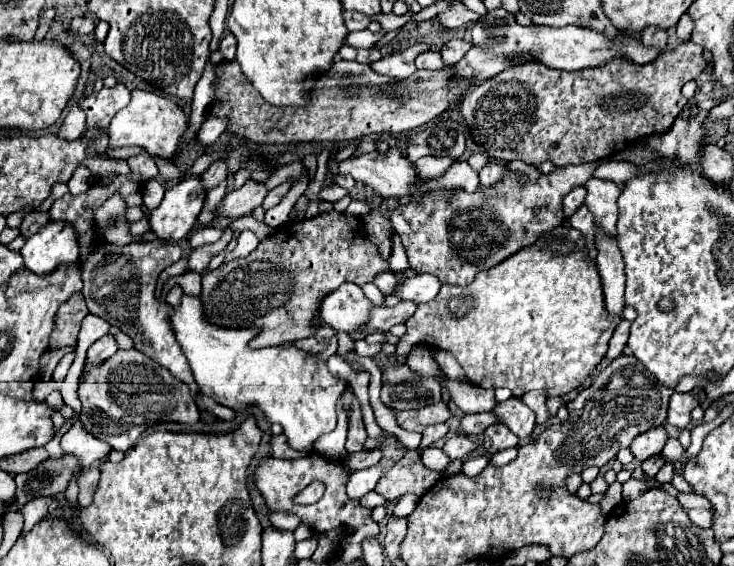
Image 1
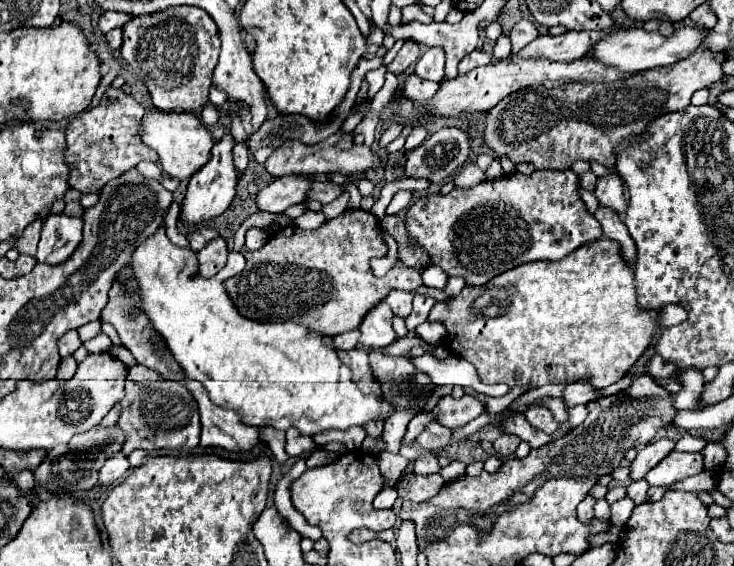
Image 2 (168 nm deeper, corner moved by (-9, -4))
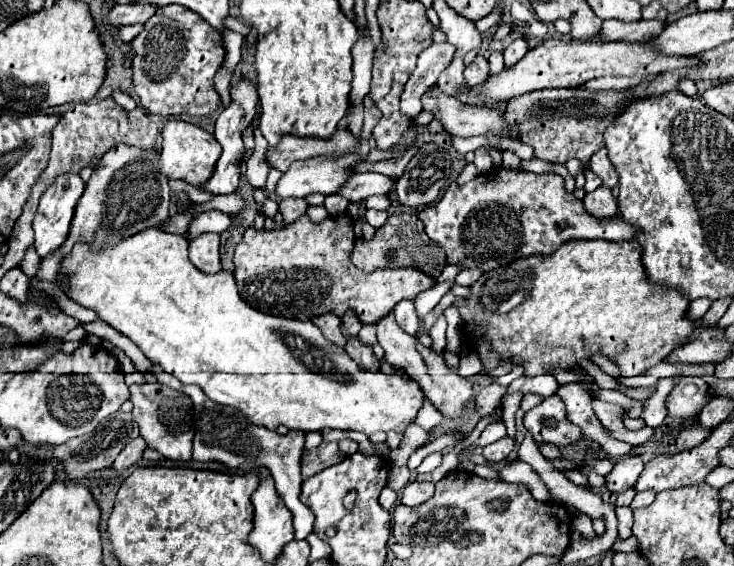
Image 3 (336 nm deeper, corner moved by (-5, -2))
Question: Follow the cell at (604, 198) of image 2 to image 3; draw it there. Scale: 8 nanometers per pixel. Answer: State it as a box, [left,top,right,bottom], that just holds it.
[590,149,618,189]

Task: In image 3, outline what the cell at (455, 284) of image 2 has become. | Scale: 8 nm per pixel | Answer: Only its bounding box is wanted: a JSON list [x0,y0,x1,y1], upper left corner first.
[456,269,482,287]

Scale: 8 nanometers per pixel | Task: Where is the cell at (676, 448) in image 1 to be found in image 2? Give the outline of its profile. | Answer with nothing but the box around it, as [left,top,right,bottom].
[676,430,706,451]

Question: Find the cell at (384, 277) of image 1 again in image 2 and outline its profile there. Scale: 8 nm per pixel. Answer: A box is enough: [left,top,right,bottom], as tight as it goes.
[386,291,412,319]

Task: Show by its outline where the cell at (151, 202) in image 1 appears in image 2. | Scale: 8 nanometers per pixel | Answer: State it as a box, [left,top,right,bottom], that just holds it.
[116,229,394,435]

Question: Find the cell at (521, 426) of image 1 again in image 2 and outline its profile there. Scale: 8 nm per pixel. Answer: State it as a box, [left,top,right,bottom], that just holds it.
[524,407,558,435]

